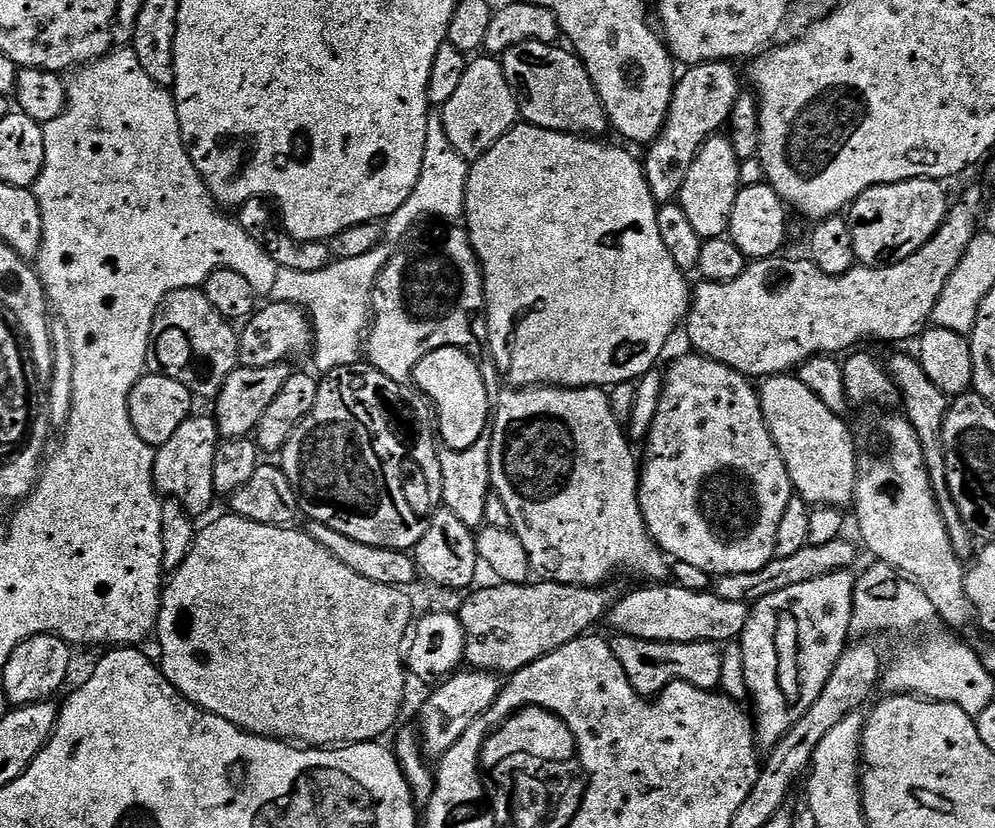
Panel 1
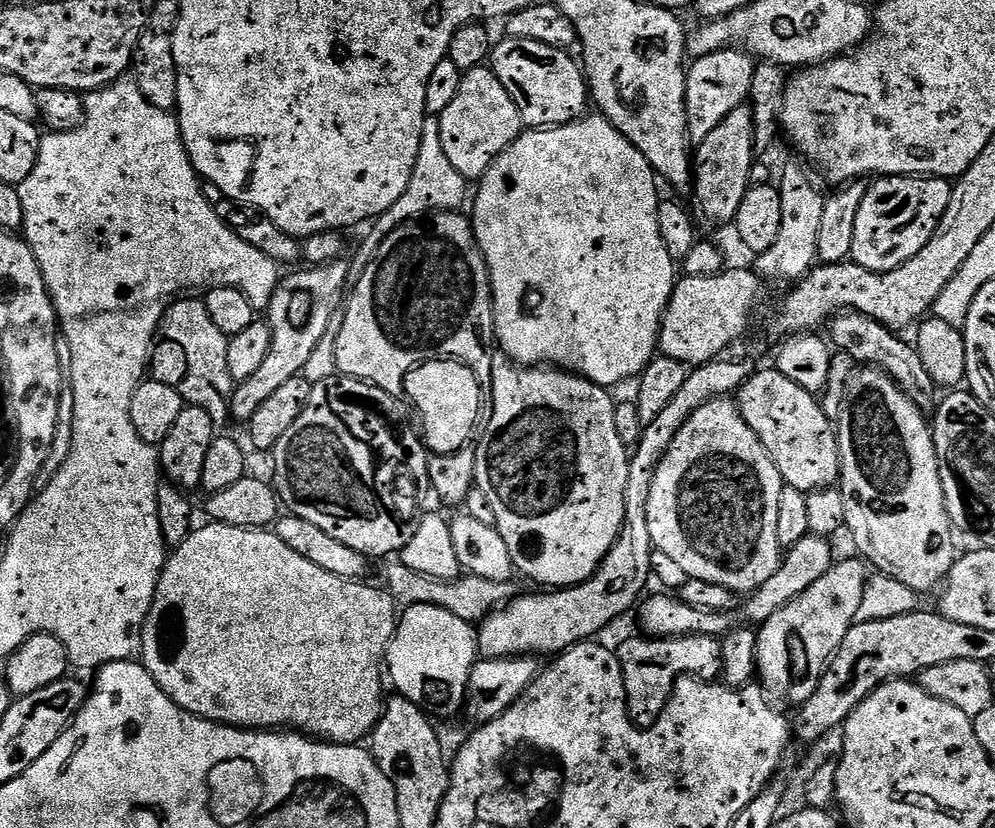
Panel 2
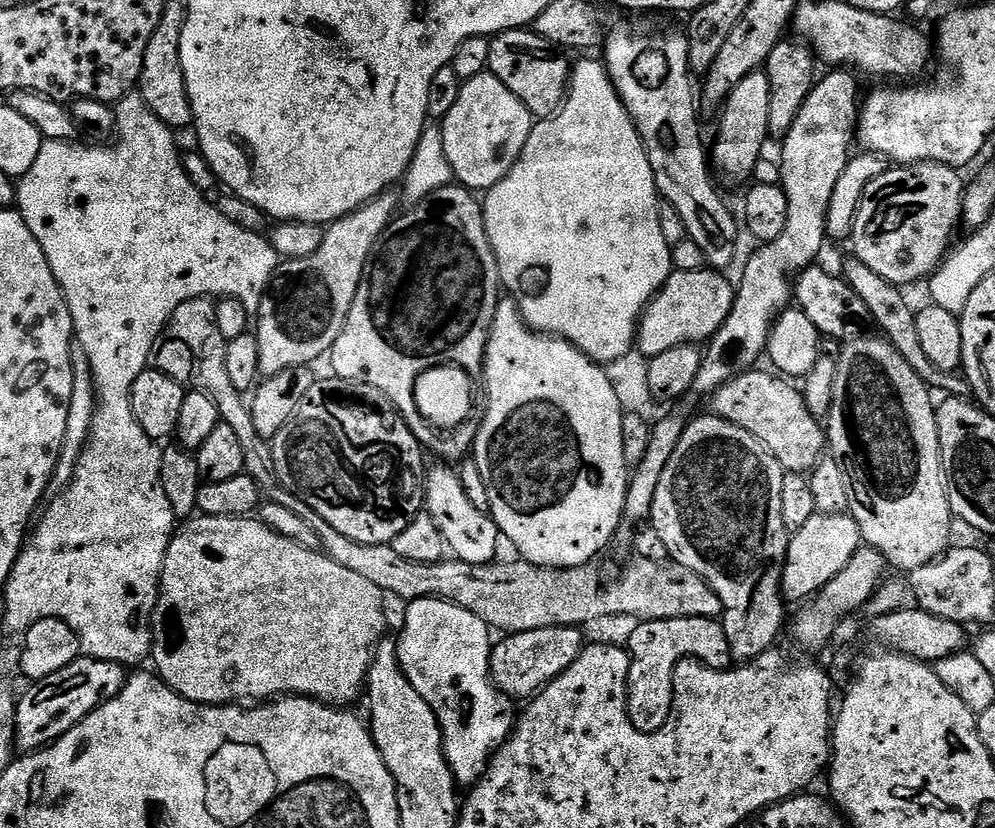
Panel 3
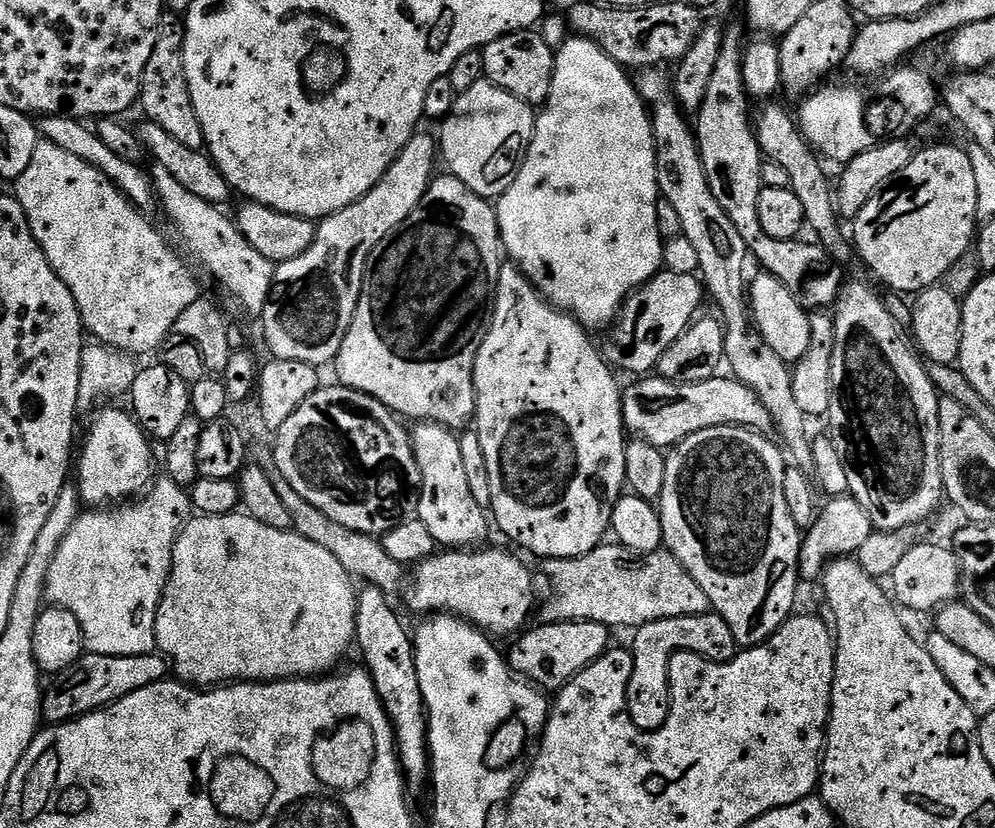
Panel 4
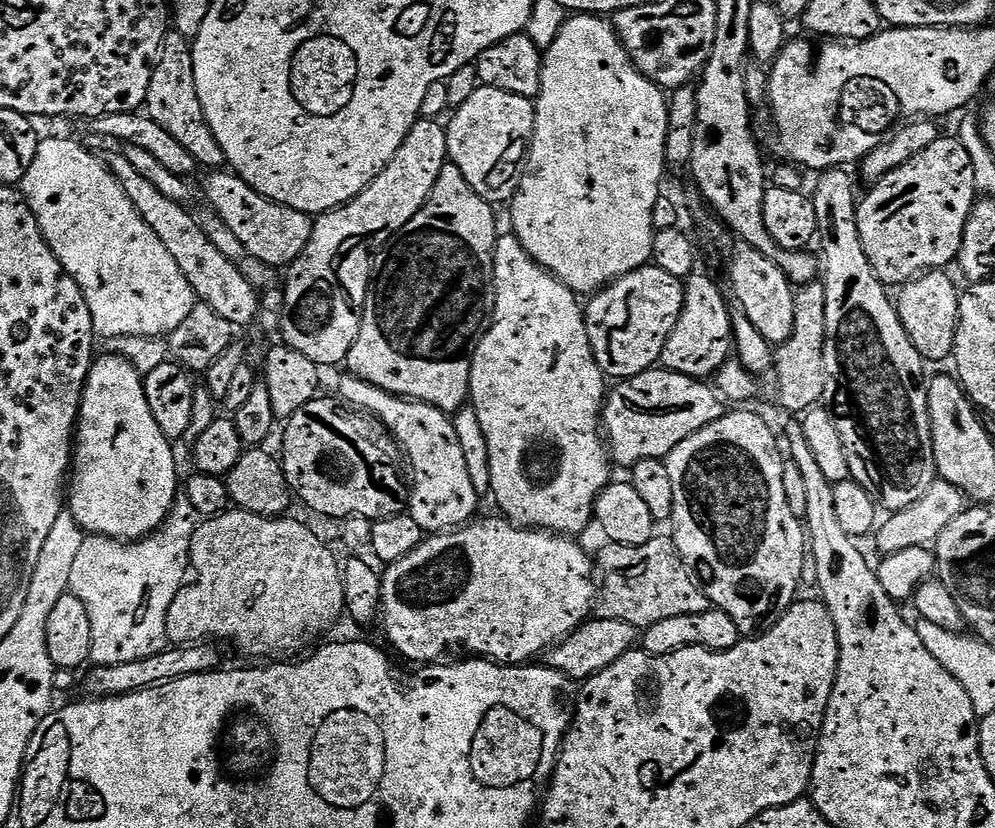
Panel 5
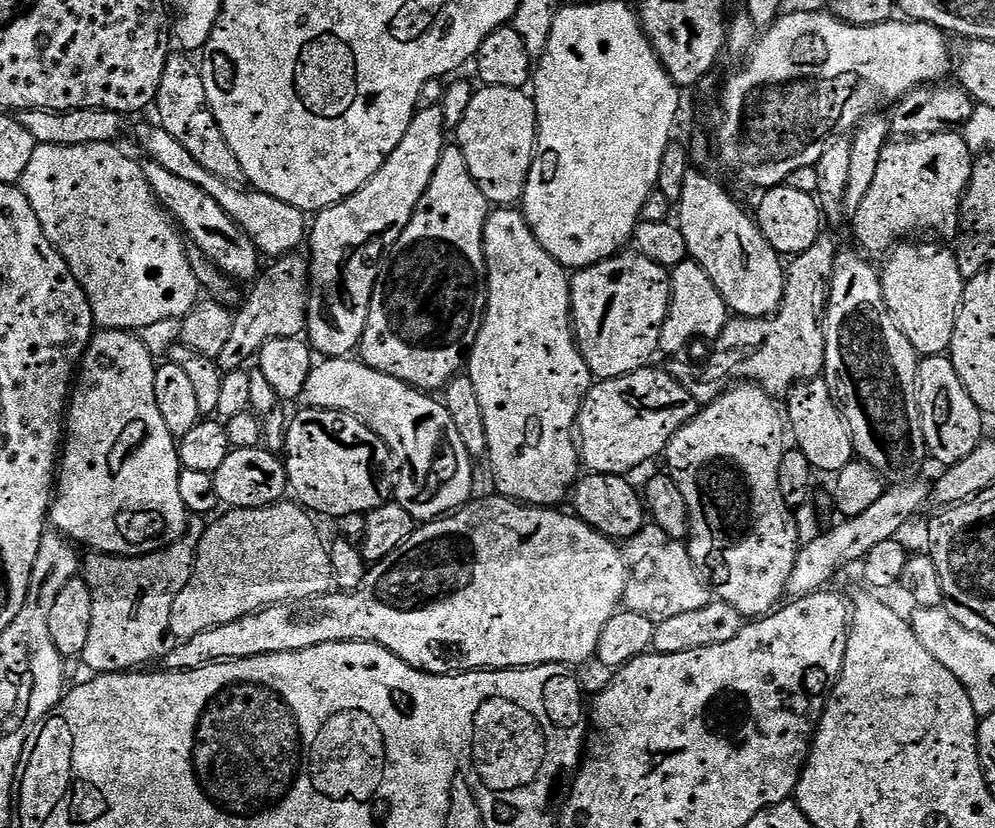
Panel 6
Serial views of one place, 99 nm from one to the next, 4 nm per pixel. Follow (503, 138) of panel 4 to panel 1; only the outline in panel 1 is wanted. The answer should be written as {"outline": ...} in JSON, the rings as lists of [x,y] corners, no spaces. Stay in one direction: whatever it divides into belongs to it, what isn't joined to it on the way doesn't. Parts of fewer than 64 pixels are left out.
{"outline":[[[488,54],[476,59],[469,63],[457,92],[451,96],[450,102],[442,105],[440,112],[450,146],[469,162],[475,162],[489,152],[511,128],[516,127],[520,115],[510,82],[506,82],[503,63]]]}

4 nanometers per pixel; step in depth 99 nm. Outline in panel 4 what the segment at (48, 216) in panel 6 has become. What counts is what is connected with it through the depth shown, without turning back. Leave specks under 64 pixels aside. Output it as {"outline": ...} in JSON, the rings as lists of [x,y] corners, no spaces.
{"outline":[[[37,143],[34,158],[23,174],[14,181],[14,195],[30,222],[30,230],[42,246],[54,274],[66,282],[74,302],[78,302],[85,329],[101,344],[112,345],[123,353],[152,352],[163,345],[178,314],[186,310],[202,292],[192,272],[172,253],[172,248],[160,237],[149,217],[132,205],[115,184],[111,184],[97,168],[66,154],[62,146]]]}

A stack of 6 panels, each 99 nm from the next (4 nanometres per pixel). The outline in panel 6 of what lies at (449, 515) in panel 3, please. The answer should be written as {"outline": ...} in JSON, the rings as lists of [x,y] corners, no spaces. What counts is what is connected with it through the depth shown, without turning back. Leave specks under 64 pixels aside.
{"outline":[[[333,356],[313,363],[310,378],[306,378],[303,403],[310,408],[325,408],[331,412],[345,412],[361,420],[392,452],[392,459],[398,471],[394,476],[395,503],[406,510],[417,522],[438,520],[463,508],[472,497],[472,474],[474,460],[462,444],[461,435],[448,413],[447,406],[439,399],[433,398],[419,388],[412,388],[398,378],[390,378],[390,374],[382,374],[370,366],[366,366],[359,358]]]}

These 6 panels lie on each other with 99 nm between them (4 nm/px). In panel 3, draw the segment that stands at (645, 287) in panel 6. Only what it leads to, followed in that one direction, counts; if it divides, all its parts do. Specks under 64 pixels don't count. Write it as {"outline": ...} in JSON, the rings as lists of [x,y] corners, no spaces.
{"outline":[[[705,270],[702,272],[673,271],[660,292],[648,303],[636,334],[638,351],[653,357],[666,354],[666,350],[674,350],[683,344],[697,346],[708,342],[726,322],[735,304],[736,291],[720,270]]]}

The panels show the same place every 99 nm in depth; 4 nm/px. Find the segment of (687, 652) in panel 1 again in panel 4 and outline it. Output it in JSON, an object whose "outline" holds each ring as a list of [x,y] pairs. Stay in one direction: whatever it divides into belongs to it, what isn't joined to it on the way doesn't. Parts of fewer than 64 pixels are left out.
{"outline":[[[713,611],[697,616],[662,618],[658,622],[643,624],[641,628],[635,629],[633,636],[636,637],[630,643],[632,673],[628,683],[628,713],[634,726],[643,732],[656,732],[668,721],[672,709],[672,695],[668,685],[668,667],[672,655],[676,652],[693,652],[724,664],[735,658],[738,651],[730,626],[726,626],[723,618]]]}

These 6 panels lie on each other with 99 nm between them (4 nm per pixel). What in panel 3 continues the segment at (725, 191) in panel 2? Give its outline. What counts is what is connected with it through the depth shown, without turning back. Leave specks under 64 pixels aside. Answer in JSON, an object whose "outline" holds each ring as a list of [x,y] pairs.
{"outline":[[[757,70],[746,74],[738,86],[729,94],[722,105],[724,113],[720,116],[720,129],[716,141],[710,144],[710,160],[715,171],[732,180],[744,180],[753,175],[756,163],[765,155],[764,143],[770,140],[770,78],[768,73]]]}

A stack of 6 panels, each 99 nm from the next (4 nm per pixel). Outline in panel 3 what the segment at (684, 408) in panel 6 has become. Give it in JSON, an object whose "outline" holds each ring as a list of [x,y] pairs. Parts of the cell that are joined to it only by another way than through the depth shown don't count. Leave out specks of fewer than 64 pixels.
{"outline":[[[741,371],[729,384],[712,393],[710,397],[710,403],[712,403],[711,415],[720,416],[726,422],[736,424],[742,430],[754,434],[754,438],[761,440],[772,451],[774,458],[778,458],[778,462],[784,467],[785,472],[811,473],[826,452],[825,425],[821,423],[817,416],[810,414],[810,410],[804,401],[803,391],[799,387],[791,388],[788,385],[791,383],[787,379],[781,378],[771,371],[768,371],[769,373],[758,371]]]}

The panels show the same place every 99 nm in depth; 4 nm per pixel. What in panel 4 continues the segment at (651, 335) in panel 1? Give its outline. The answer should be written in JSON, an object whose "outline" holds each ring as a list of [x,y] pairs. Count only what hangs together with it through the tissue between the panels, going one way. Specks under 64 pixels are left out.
{"outline":[[[568,38],[556,52],[556,65],[552,79],[552,95],[539,109],[532,141],[520,164],[520,173],[514,182],[495,201],[496,221],[500,227],[500,243],[507,259],[515,263],[520,273],[561,312],[568,312],[579,324],[589,330],[607,329],[620,315],[628,296],[664,268],[664,245],[658,230],[658,202],[661,199],[658,170],[656,169],[656,143],[650,109],[636,89],[633,77],[614,58],[607,56],[593,40]]]}

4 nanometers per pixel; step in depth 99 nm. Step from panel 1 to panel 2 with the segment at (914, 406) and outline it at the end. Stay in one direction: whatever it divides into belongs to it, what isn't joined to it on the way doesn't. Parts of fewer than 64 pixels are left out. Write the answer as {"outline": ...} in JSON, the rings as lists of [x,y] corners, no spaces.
{"outline":[[[845,310],[832,316],[826,332],[831,343],[837,349],[849,352],[856,362],[864,366],[883,368],[908,393],[908,396],[916,401],[916,405],[919,406],[921,412],[925,414],[935,413],[938,403],[938,395],[936,396],[938,386],[934,382],[934,378],[930,378],[930,373],[926,371],[926,366],[922,363],[922,358],[918,354],[915,343],[908,341],[907,344],[900,337],[903,335],[899,331],[887,328],[882,322],[878,322],[861,312]]]}

